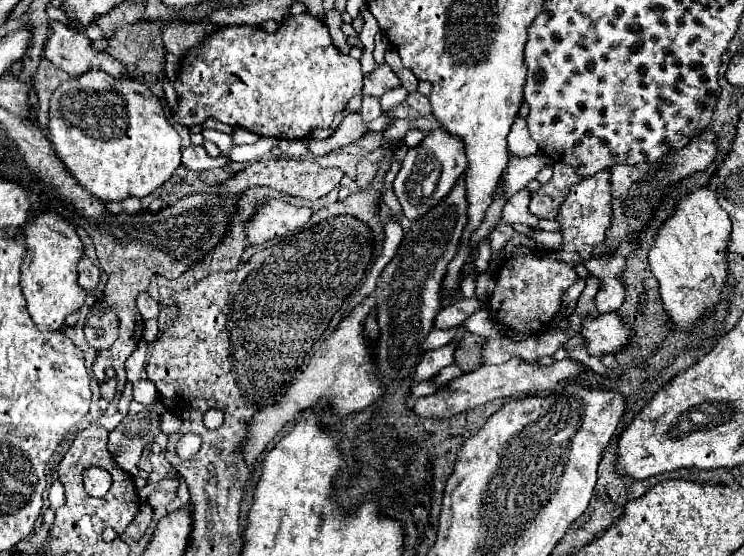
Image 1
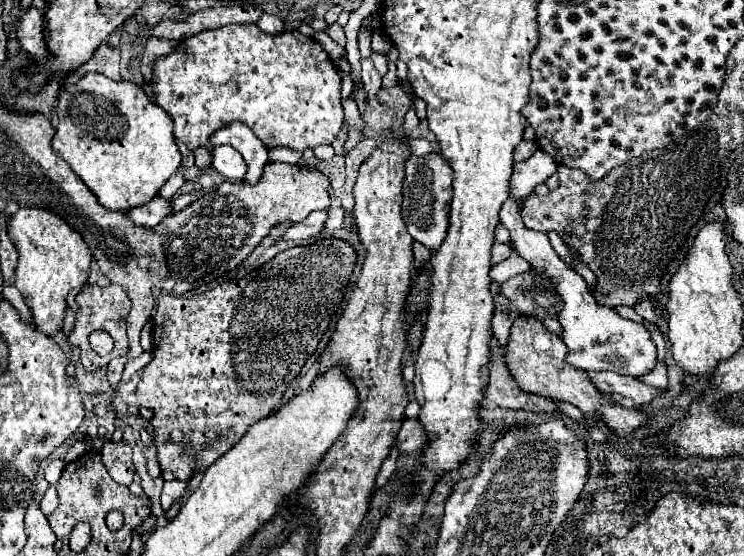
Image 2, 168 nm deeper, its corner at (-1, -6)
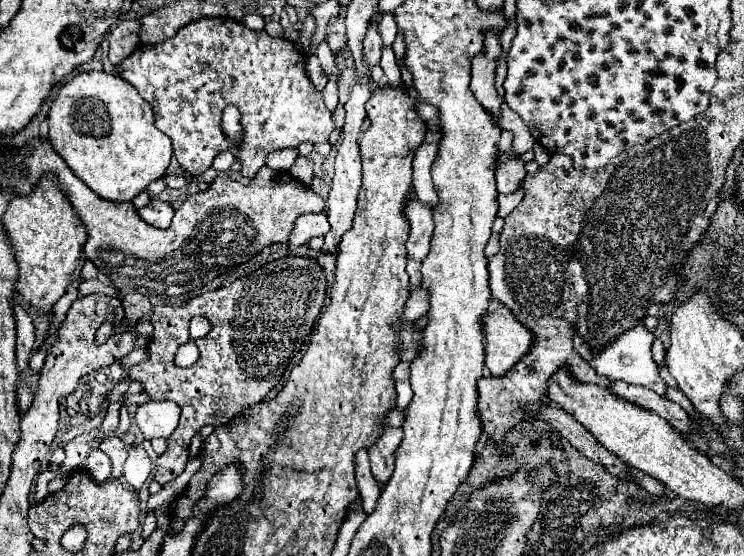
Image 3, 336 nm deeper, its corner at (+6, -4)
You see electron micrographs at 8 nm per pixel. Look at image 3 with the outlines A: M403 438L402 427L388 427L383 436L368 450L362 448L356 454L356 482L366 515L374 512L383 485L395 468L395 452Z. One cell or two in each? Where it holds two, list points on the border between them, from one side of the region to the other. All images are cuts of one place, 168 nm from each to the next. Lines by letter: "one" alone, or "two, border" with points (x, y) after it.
A: two, border (368, 450), (367, 456), (371, 467), (370, 471), (381, 484)

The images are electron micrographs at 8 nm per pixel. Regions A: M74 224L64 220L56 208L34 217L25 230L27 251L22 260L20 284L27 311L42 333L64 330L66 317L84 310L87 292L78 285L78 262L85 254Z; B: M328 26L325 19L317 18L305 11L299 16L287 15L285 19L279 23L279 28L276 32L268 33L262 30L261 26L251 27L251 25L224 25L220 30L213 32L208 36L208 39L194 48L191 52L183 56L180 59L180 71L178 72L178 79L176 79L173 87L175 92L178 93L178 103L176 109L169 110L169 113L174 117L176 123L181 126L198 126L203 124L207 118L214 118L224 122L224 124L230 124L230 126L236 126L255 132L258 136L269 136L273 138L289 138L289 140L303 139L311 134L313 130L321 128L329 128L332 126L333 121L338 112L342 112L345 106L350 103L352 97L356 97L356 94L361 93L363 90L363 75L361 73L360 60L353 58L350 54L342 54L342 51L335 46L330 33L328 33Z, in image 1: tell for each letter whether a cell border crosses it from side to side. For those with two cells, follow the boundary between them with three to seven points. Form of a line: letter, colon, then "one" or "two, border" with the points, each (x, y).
A: one
B: one

